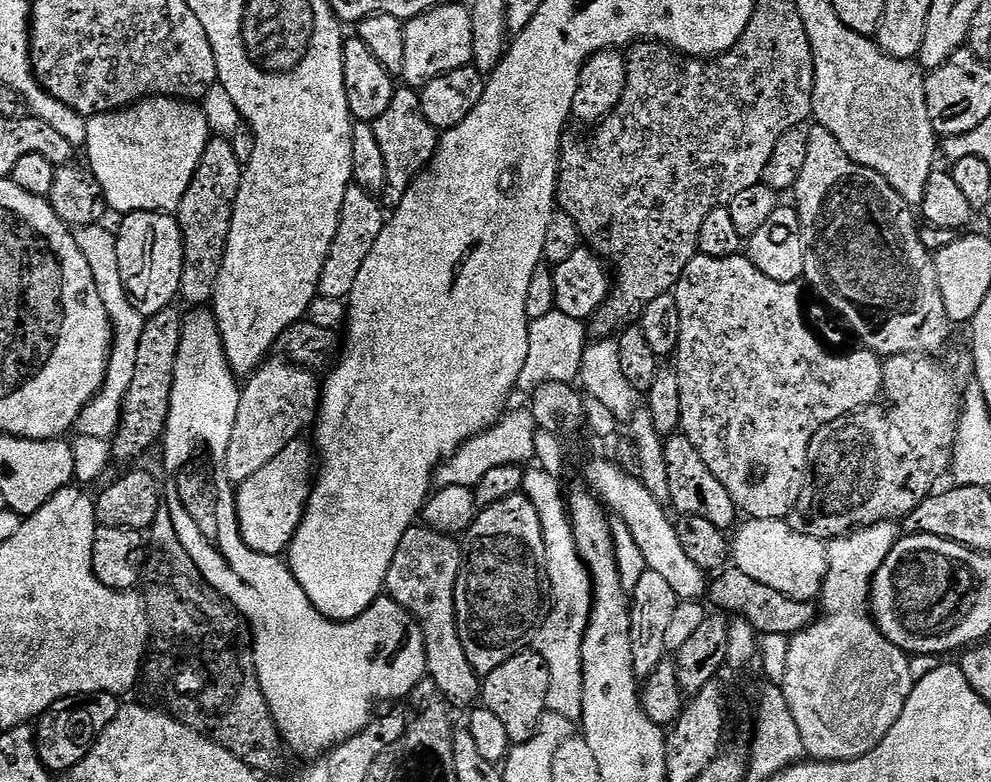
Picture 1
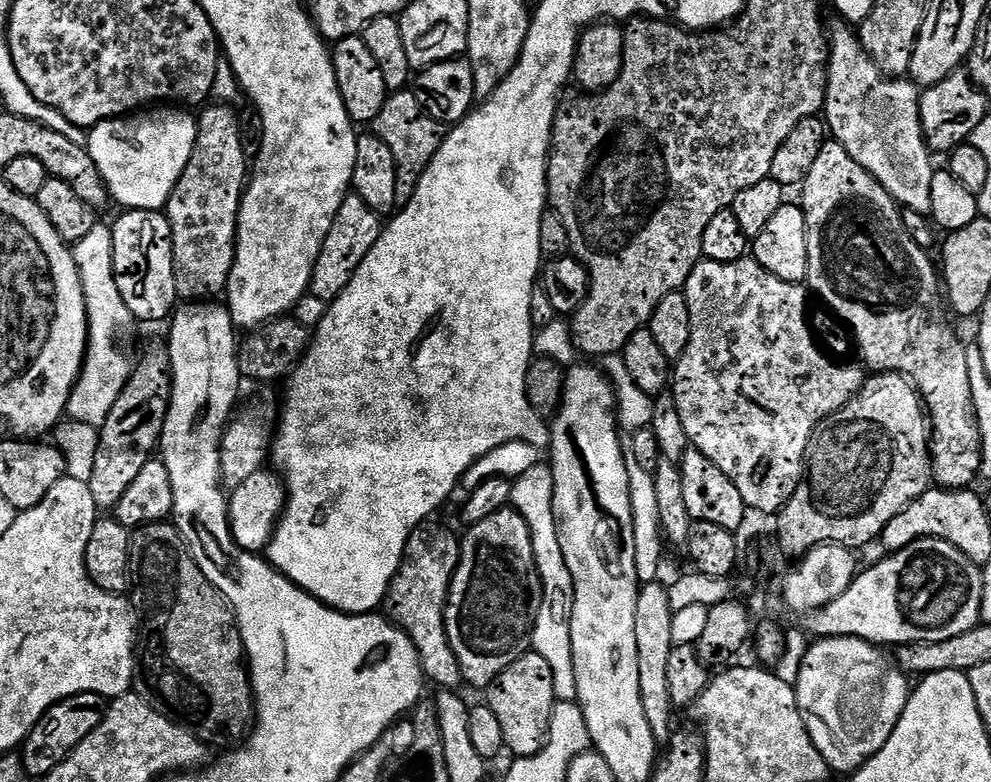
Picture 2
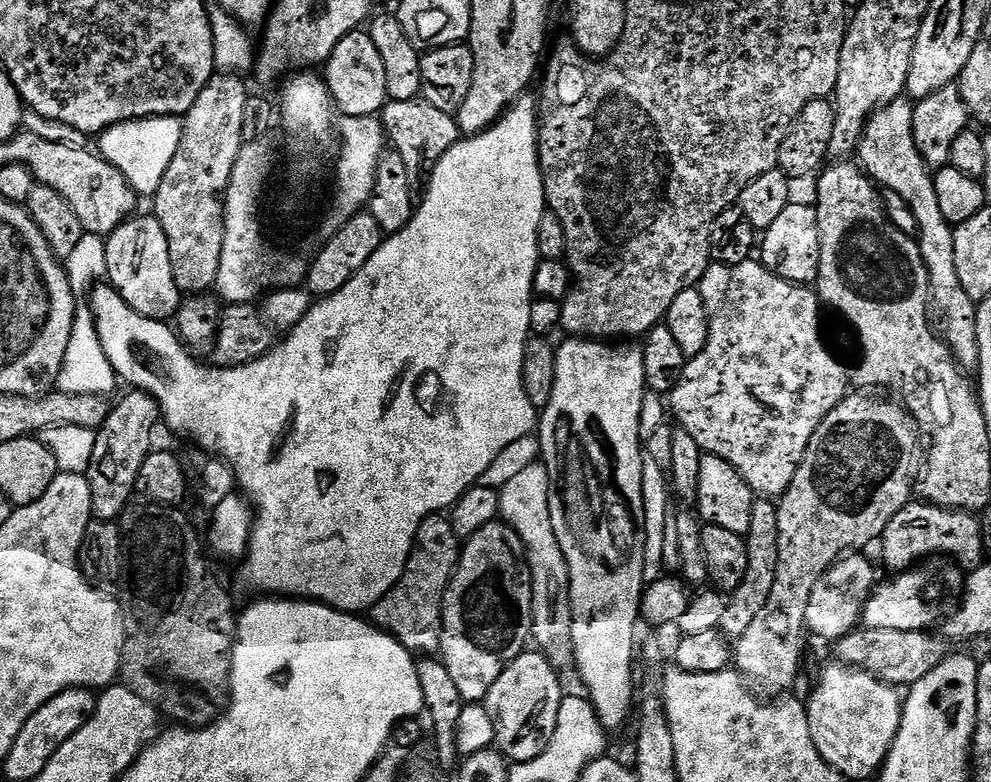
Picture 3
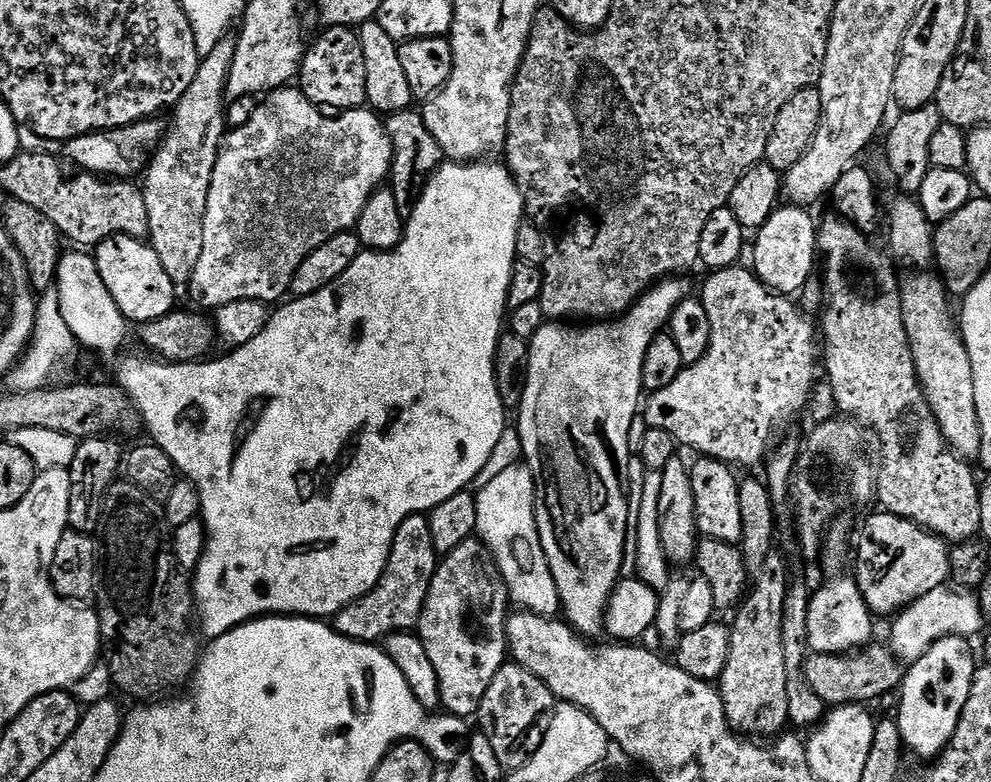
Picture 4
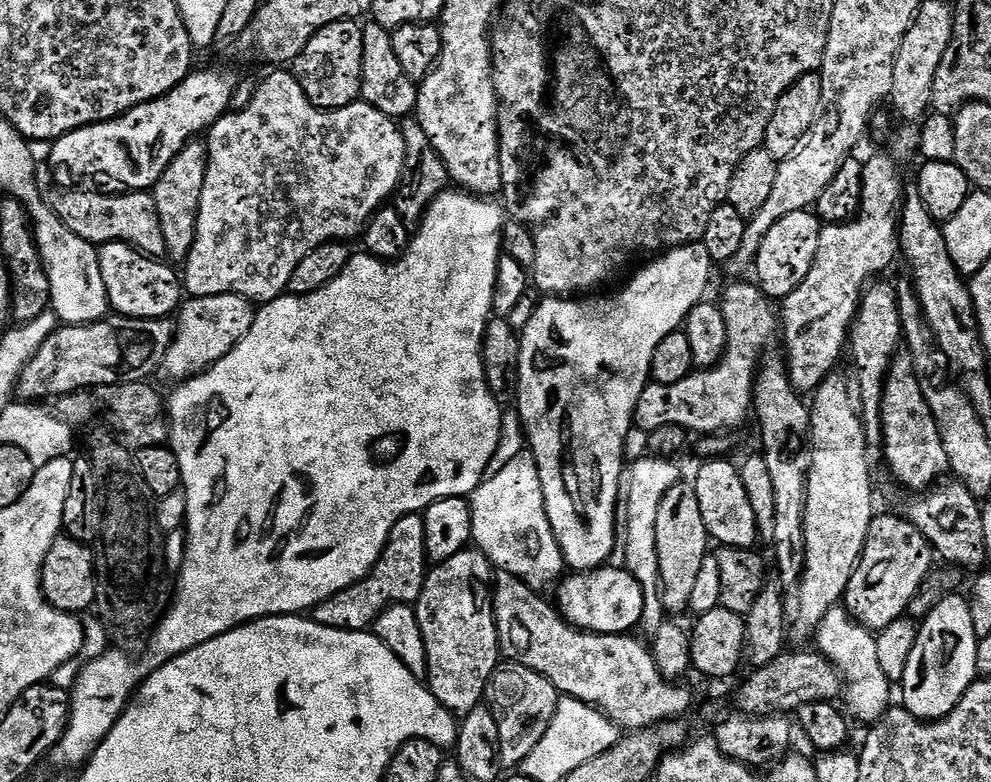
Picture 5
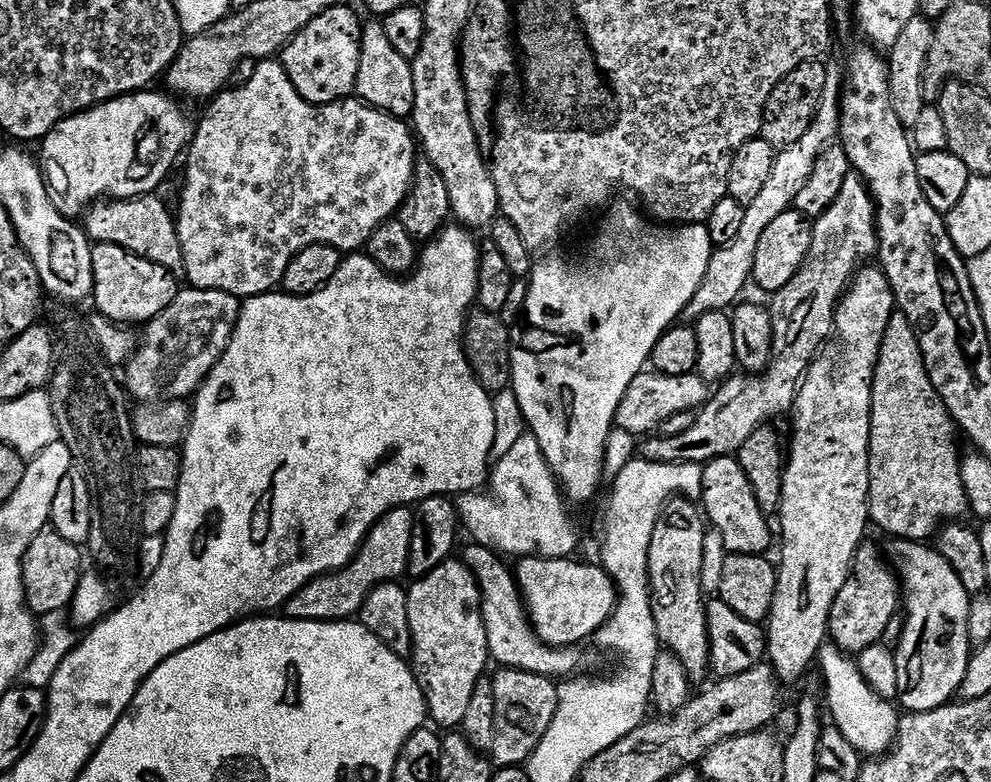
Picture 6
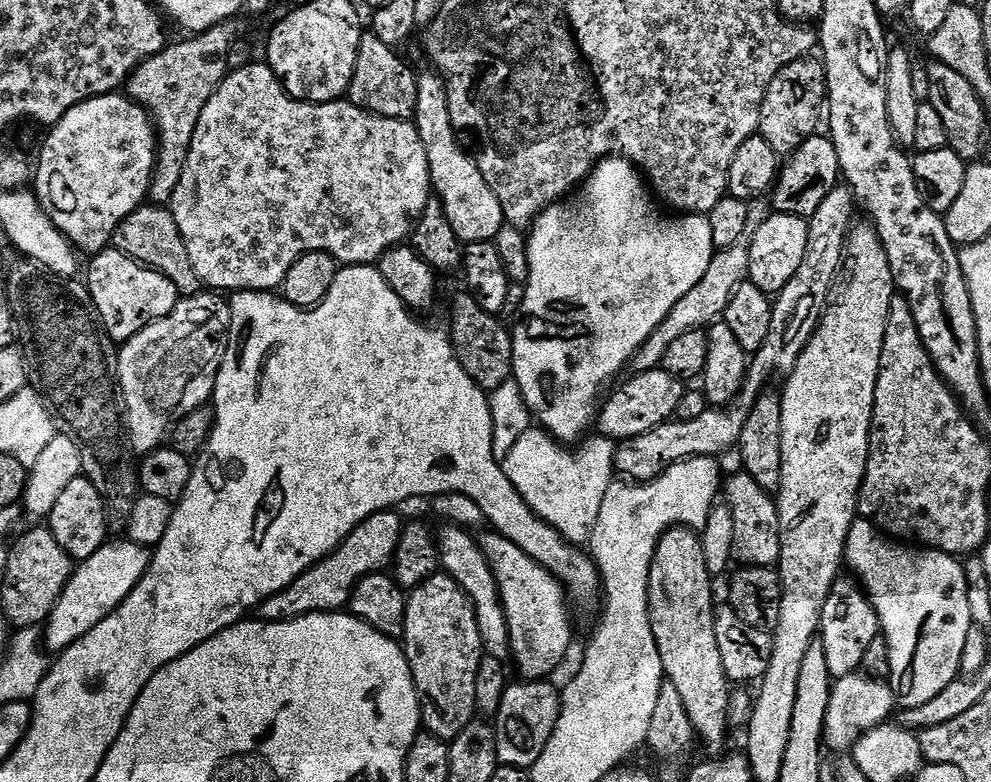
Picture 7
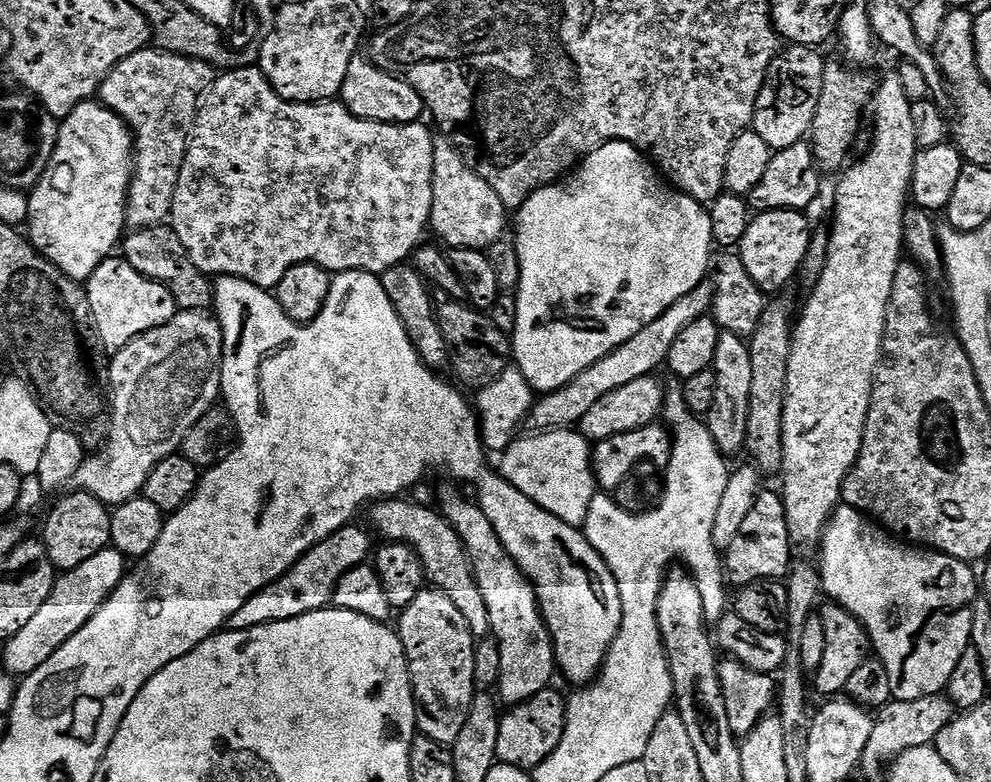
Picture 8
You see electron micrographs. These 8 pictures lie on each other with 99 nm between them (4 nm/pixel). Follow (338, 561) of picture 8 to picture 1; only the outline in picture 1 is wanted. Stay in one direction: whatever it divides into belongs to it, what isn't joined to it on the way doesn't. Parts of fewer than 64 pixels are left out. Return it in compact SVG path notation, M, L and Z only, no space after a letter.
M413 526L406 530L402 542L398 542L394 562L390 562L390 570L384 583L390 599L398 602L398 606L405 608L416 619L416 624L424 639L426 662L428 663L427 675L438 686L438 690L442 690L449 709L452 710L468 707L471 709L482 696L481 677L470 666L470 658L466 658L466 650L462 650L462 638L458 638L456 583L460 577L461 559L462 544L459 539L435 532L433 528L427 526Z

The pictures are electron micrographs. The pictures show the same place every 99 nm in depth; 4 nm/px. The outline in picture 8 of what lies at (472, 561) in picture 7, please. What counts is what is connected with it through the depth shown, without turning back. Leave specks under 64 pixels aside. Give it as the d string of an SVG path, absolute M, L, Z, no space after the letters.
M385 498L371 505L371 527L384 535L385 541L403 540L409 544L422 558L425 577L441 592L445 592L458 610L466 618L473 636L483 638L489 635L490 614L486 610L486 598L482 598L482 590L472 576L472 563L468 560L468 552L464 543L458 538L454 526L435 507L427 508L424 504L415 504L405 498Z

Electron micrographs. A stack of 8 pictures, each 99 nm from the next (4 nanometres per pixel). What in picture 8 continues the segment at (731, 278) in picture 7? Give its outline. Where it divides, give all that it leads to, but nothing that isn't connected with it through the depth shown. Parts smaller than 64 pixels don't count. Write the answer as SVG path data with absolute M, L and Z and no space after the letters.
M706 278L701 284L694 286L690 294L678 298L678 302L674 302L674 306L667 308L658 319L642 326L642 330L638 330L634 338L622 342L622 346L606 354L606 358L594 362L594 366L590 366L585 372L575 376L569 384L556 388L552 392L543 393L539 397L540 401L537 404L535 401L531 405L530 424L531 422L533 424L531 427L536 430L551 430L579 425L586 410L590 410L590 406L594 406L598 398L610 394L610 390L616 390L618 386L626 386L626 382L634 382L634 378L651 376L657 371L655 368L663 369L670 354L670 346L674 346L674 338L678 338L678 334L682 334L682 330L690 326L690 322L709 315L715 303L715 283Z

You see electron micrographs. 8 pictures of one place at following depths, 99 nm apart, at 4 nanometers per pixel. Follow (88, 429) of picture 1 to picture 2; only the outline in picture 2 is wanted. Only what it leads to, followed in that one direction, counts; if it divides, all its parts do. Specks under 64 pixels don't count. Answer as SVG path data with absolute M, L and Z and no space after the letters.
M98 222L85 238L73 245L75 265L82 278L83 297L86 298L88 318L88 352L75 388L67 402L67 415L76 421L86 422L99 428L109 417L110 410L118 400L133 373L132 362L119 350L116 340L118 328L128 328L135 317L122 301L113 270L113 234L111 227Z

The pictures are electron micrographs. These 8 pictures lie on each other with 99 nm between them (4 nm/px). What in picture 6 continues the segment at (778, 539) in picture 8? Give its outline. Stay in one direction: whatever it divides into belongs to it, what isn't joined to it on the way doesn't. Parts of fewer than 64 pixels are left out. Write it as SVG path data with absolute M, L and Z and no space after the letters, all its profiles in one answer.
M723 456L703 465L703 470L704 477L700 491L702 501L704 500L702 512L707 523L718 534L722 534L722 542L728 553L765 555L774 544L772 532L768 529L769 517L761 508L750 486L750 478L746 478L739 459L736 456Z

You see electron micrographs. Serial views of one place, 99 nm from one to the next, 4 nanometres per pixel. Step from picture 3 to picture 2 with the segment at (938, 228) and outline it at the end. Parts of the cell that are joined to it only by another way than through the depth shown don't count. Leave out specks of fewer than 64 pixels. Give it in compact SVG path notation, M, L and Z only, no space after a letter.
M836 18L830 24L828 49L828 85L824 95L823 119L831 139L844 147L846 154L858 162L896 199L901 209L930 213L930 182L934 165L928 143L924 141L920 117L921 89L908 78L889 78L880 71L860 44L859 35L845 21Z

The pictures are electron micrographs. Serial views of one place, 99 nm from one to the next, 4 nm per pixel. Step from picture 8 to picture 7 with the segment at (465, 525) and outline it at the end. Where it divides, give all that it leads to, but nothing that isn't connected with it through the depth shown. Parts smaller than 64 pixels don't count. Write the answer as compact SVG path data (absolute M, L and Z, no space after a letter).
M488 530L478 543L486 562L491 566L500 587L500 605L508 623L508 646L511 663L516 663L525 680L544 680L564 660L572 648L572 616L568 613L570 600L564 585L550 570L546 570L526 550L514 546L495 530Z

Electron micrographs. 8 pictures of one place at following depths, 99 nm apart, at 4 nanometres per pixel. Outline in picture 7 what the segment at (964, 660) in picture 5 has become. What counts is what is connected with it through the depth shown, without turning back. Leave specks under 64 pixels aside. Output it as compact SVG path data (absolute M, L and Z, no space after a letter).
M857 518L848 535L846 564L849 569L852 567L856 571L855 579L871 600L880 619L881 633L888 638L888 676L899 707L922 706L930 702L930 698L938 698L938 694L942 694L942 690L946 690L946 686L953 684L961 675L960 663L966 650L966 634L974 627L963 563L936 548L909 546L885 534L872 521Z

